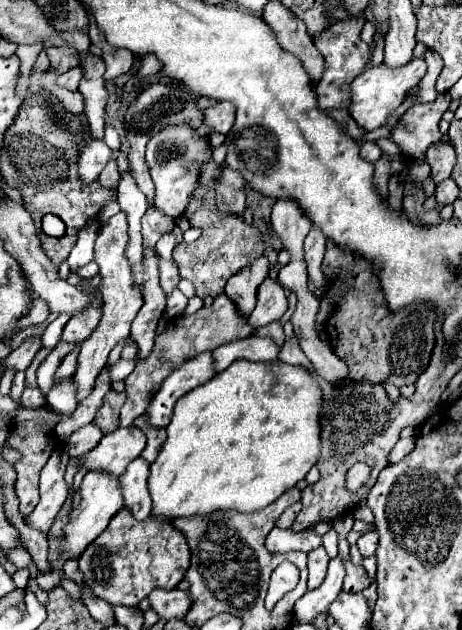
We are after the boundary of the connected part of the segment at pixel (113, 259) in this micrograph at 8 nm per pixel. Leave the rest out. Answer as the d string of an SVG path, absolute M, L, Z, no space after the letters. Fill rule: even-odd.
M118 212L104 226L100 226L96 246L94 246L94 256L96 256L94 260L98 262L100 276L102 276L98 292L100 292L100 296L104 300L104 306L102 306L102 320L100 320L96 332L88 340L84 340L80 344L78 366L76 366L76 372L74 372L78 402L82 402L84 398L90 396L90 392L94 390L94 382L96 382L98 374L106 366L110 350L124 336L128 336L130 324L136 318L138 310L142 308L142 292L136 290L136 282L132 282L132 266L130 266L130 262L126 258L126 244L128 244L128 222L124 218L124 212Z

